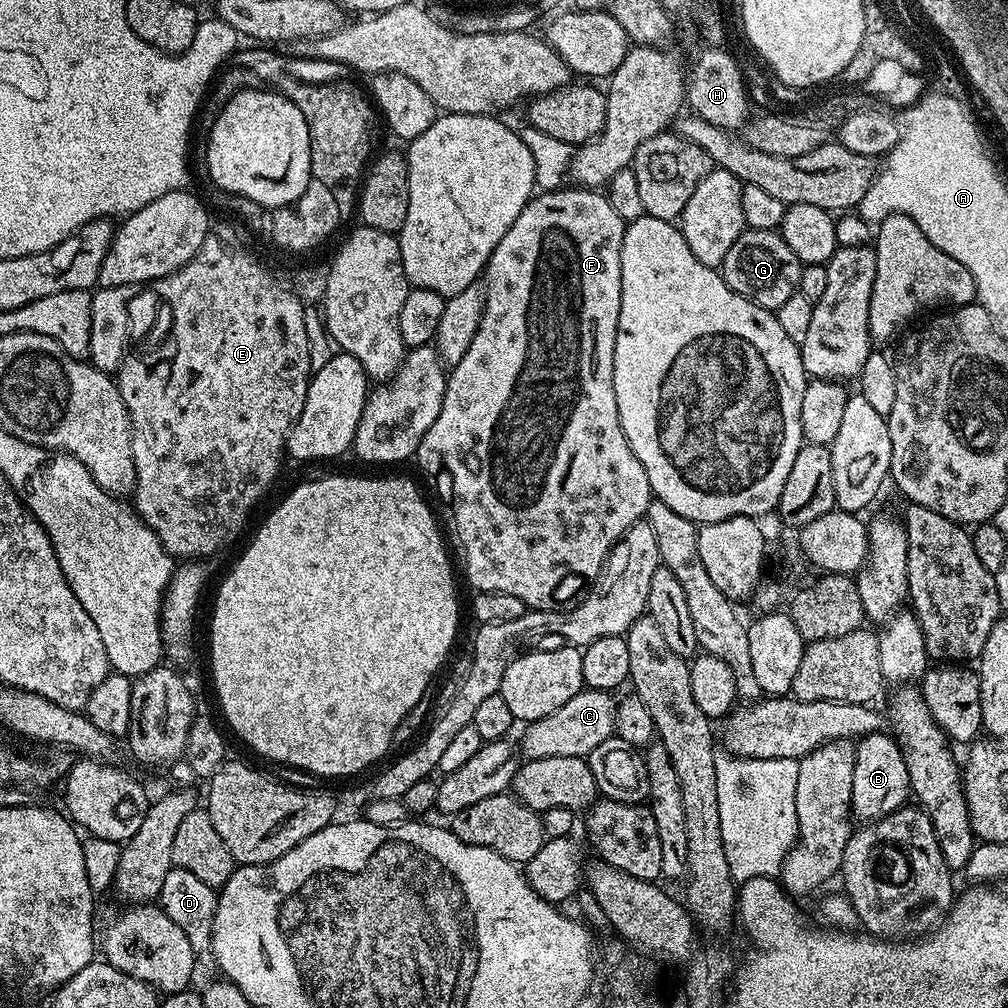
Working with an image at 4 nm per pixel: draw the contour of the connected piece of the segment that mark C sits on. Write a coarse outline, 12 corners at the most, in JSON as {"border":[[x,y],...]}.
{"border":[[585,687],[518,740],[527,759],[588,757],[616,730],[612,692]]}

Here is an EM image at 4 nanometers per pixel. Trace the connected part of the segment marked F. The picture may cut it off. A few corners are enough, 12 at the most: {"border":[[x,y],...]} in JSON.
{"border":[[541,191],[415,459],[476,592],[579,601],[645,519],[626,222]]}

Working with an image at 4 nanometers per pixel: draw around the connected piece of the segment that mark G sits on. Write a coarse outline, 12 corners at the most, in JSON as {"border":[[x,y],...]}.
{"border":[[748,228],[722,275],[775,310],[797,295],[802,265],[779,231]]}

